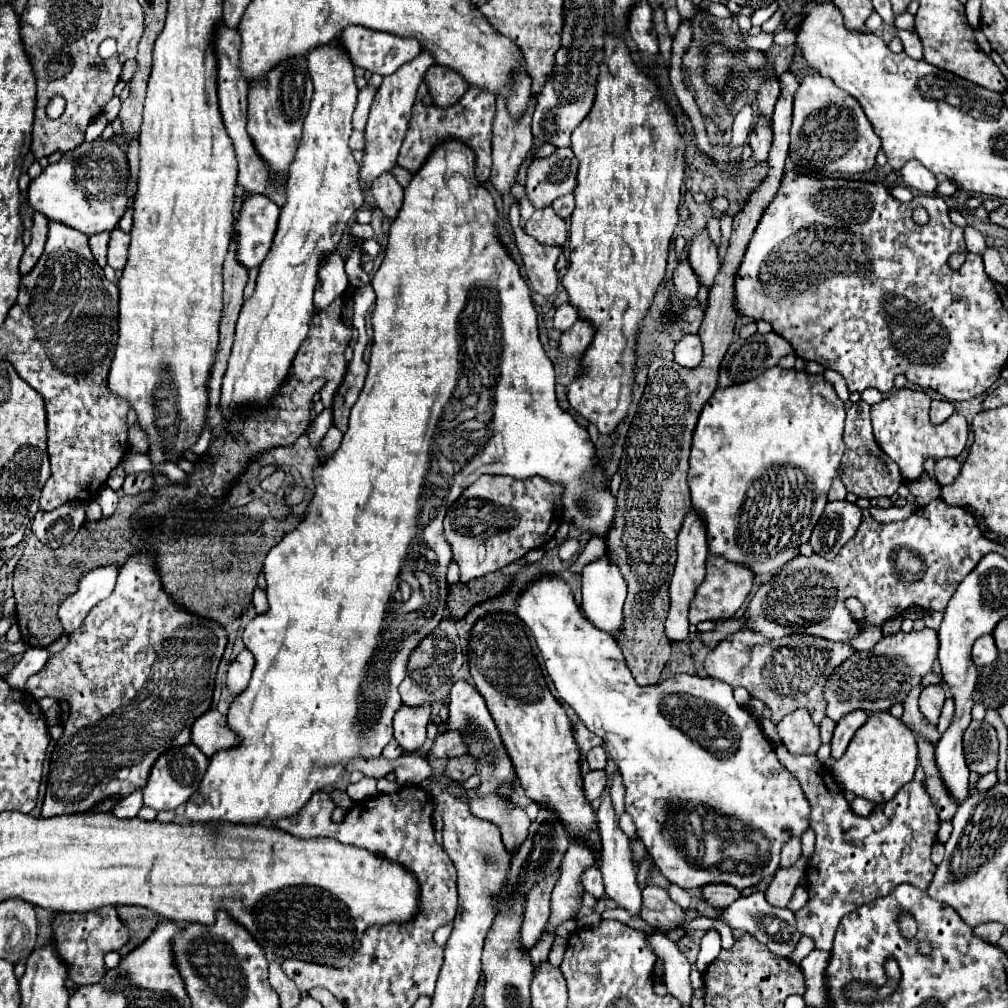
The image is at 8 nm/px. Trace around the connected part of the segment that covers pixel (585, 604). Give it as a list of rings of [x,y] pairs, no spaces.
[[[602,557],[582,571],[582,611],[586,613],[588,621],[598,627],[600,631],[608,633],[610,637],[618,639],[618,635],[624,631],[624,601],[626,601],[626,583],[614,563],[608,561],[608,557]]]

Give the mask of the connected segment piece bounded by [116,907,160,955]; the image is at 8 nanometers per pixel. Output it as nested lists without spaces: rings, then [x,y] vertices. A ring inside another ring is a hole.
[[[116,907],[118,917],[130,931],[130,941],[120,949],[122,955],[128,955],[134,947],[138,947],[156,927],[160,917],[144,907]]]

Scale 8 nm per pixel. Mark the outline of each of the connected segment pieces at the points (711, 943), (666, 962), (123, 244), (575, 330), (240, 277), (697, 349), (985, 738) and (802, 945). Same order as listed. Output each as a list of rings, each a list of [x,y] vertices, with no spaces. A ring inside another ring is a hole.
[[[708,929],[706,935],[702,937],[700,943],[700,953],[698,953],[698,969],[706,971],[708,963],[712,963],[712,959],[718,957],[722,949],[722,941],[720,941],[720,933],[716,929]]]
[[[646,931],[646,941],[652,947],[658,961],[664,965],[662,981],[668,993],[674,995],[682,1007],[692,1007],[692,985],[690,985],[690,963],[686,955],[676,947],[676,943],[662,931]]]
[[[116,227],[110,233],[110,245],[108,245],[108,265],[116,271],[122,271],[128,261],[128,245],[130,235],[124,233],[120,227]]]
[[[578,319],[568,331],[562,333],[558,351],[564,353],[564,355],[580,355],[580,353],[584,353],[586,347],[590,345],[592,335],[594,335],[592,325],[590,325],[588,321]]]
[[[232,239],[226,261],[224,261],[224,313],[220,323],[220,351],[216,355],[216,367],[212,369],[212,411],[208,413],[208,425],[216,427],[220,423],[220,411],[216,411],[216,393],[220,393],[220,375],[224,375],[232,341],[234,341],[234,327],[244,303],[242,291],[248,283],[248,269],[236,257],[238,241]]]
[[[684,335],[674,347],[674,361],[682,367],[698,367],[702,361],[702,343],[700,335]]]
[[[972,721],[964,731],[964,757],[970,771],[986,775],[996,771],[998,737],[996,729],[986,721]]]
[[[802,936],[799,940],[798,944],[796,945],[796,949],[794,949],[794,953],[792,953],[792,961],[794,959],[798,959],[798,963],[806,957],[813,949],[814,949],[814,941],[810,939],[810,937]]]

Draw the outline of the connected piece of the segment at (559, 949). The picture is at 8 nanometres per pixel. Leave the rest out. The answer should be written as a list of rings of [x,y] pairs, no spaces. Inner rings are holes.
[[[558,937],[556,943],[554,943],[554,947],[552,947],[552,955],[548,957],[548,961],[550,961],[552,965],[560,967],[560,963],[562,963],[562,959],[564,959],[564,951],[566,951],[566,939]]]

